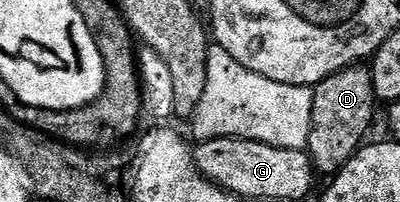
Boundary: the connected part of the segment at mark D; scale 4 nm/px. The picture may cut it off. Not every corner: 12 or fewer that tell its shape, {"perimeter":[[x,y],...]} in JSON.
{"perimeter":[[344,68],[314,85],[305,148],[336,175],[373,122],[372,73]]}

